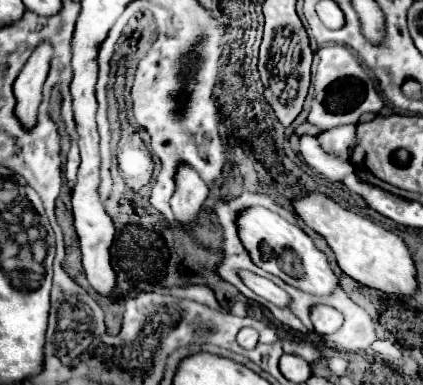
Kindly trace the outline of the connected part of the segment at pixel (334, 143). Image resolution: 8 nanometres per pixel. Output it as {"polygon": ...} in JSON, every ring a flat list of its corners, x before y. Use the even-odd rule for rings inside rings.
{"polygon":[[356,125,337,126,331,130,325,130,319,134,321,146,327,152,333,152,335,156,351,156,353,146,356,145]]}

